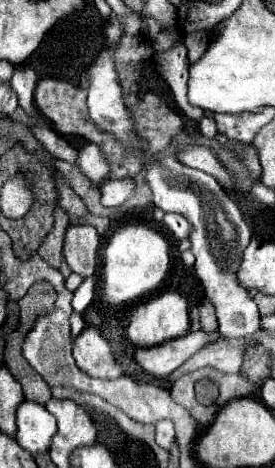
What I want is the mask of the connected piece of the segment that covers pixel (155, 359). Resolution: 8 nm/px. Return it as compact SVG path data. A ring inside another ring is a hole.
M197 331L197 333L189 333L183 337L165 341L161 345L153 345L149 349L135 347L133 357L147 373L155 377L167 377L175 369L179 369L179 365L183 365L191 355L195 355L205 345L217 341L219 337L221 337L219 331L213 331L213 333Z

